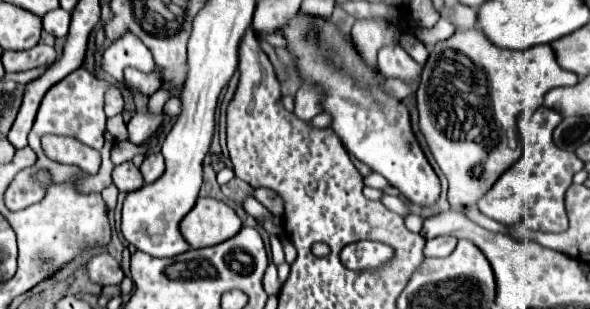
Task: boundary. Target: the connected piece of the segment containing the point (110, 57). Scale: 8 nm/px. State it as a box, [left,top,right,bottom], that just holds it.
[102,32,154,82]

